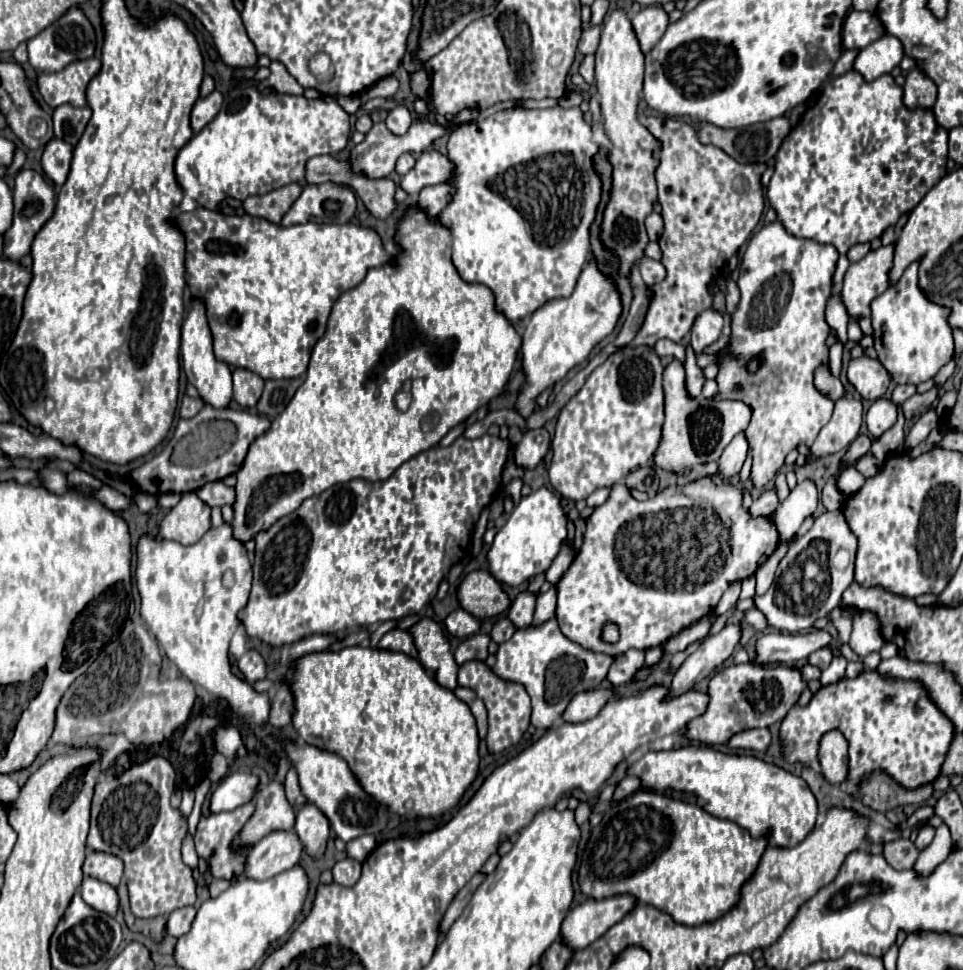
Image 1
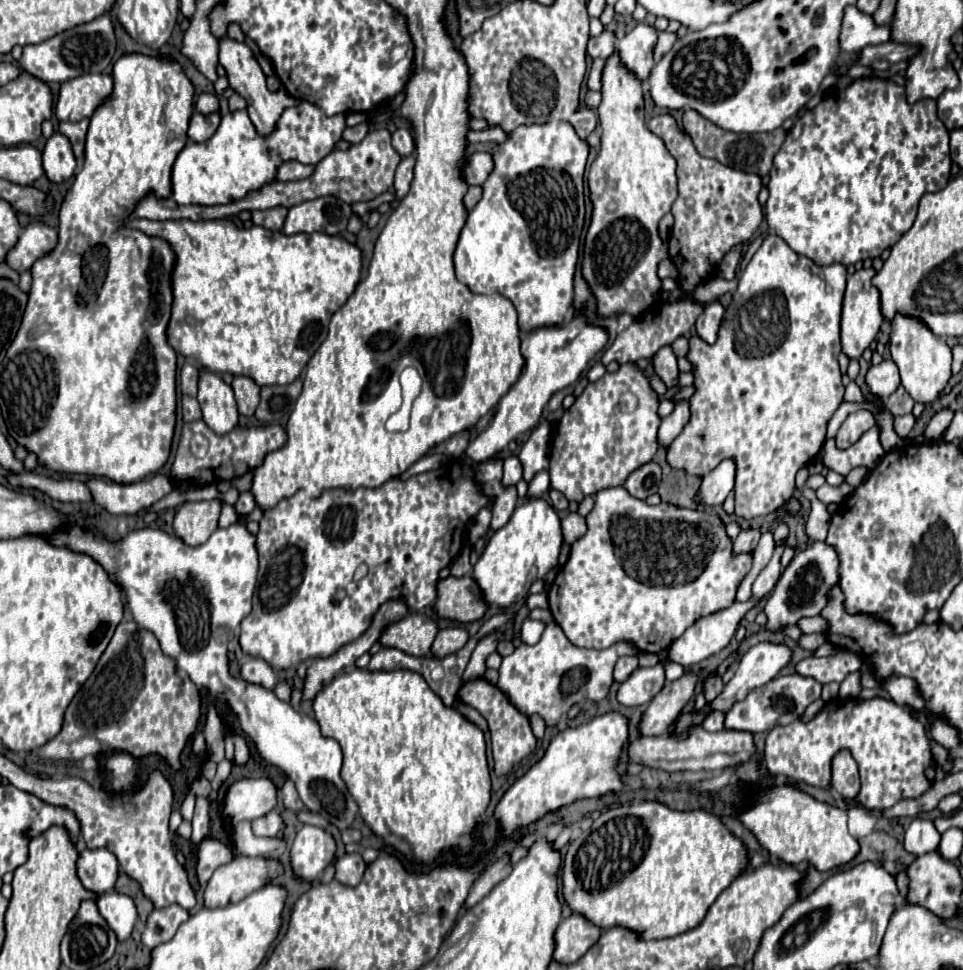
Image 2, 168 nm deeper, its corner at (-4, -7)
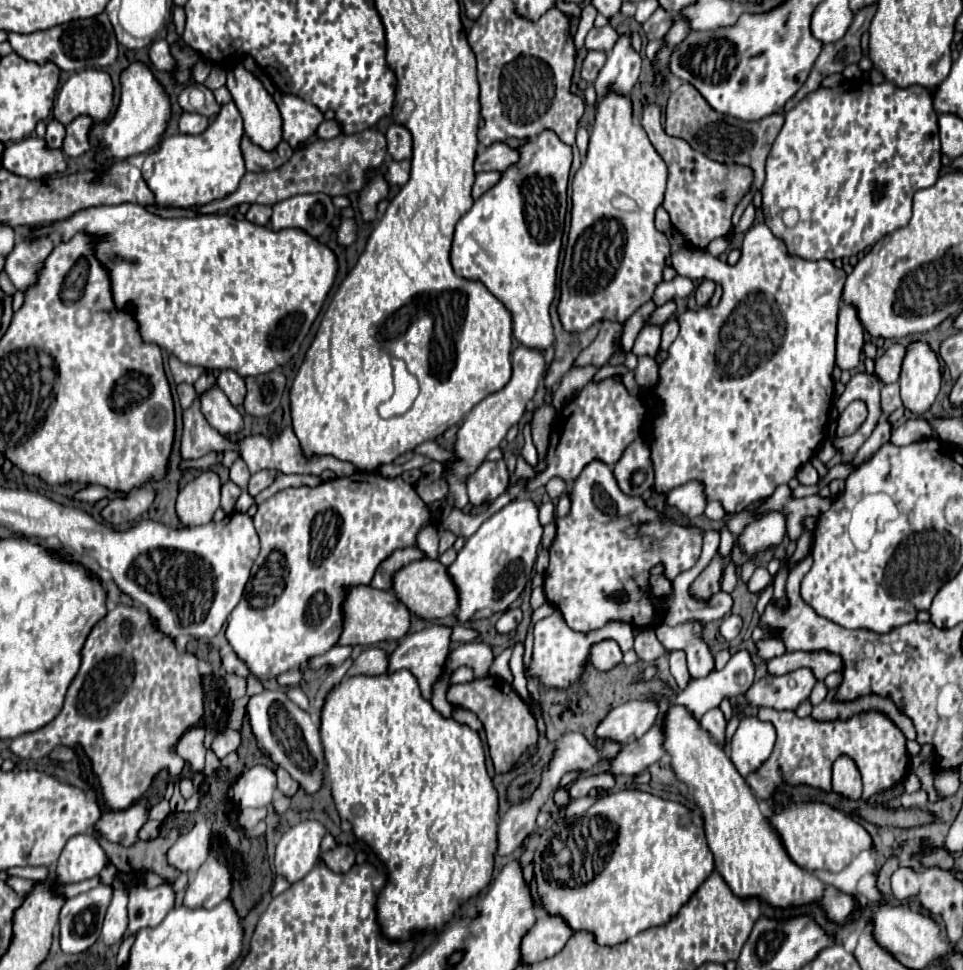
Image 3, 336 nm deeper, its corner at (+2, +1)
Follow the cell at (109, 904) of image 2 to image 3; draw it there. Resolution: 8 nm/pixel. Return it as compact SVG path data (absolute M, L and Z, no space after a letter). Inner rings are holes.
M114 889L110 907L102 925L102 939L106 945L114 945L122 941L128 927L128 893L122 889Z

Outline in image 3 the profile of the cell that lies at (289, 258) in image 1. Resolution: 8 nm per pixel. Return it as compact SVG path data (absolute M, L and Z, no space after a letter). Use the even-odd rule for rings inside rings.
M122 203L118 207L90 207L90 211L78 211L78 215L72 215L70 219L62 221L62 223L54 223L52 227L42 227L40 233L50 233L56 231L60 233L60 237L64 241L68 241L72 235L76 235L78 231L88 231L94 237L98 237L98 247L96 247L96 255L100 259L100 263L110 269L110 281L114 287L114 303L118 303L118 307L126 307L126 303L134 303L134 307L138 307L138 325L140 325L140 333L142 339L146 343L156 343L162 349L174 353L180 361L188 363L188 365L200 365L204 369L234 369L238 371L242 377L250 377L250 375L262 375L262 373L270 373L276 367L286 365L300 349L304 337L308 335L312 323L316 321L318 313L322 311L322 305L336 281L336 273L338 273L338 259L334 255L334 251L326 245L322 245L318 239L314 239L312 235L308 235L302 229L282 229L282 231L272 231L268 227L260 227L254 225L246 219L238 221L230 215L190 215L190 217L160 217L152 211L148 211L142 205L134 205L134 203Z

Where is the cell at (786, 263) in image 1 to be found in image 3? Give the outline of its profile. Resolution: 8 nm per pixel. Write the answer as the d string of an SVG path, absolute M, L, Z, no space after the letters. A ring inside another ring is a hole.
M766 223L752 225L746 231L744 243L742 243L742 255L736 265L731 266L727 262L718 261L716 257L706 257L706 251L690 251L680 249L672 253L672 267L678 275L686 275L688 278L712 279L722 285L724 293L716 307L706 307L704 311L686 311L678 317L680 333L676 341L670 345L670 357L660 365L660 383L652 387L644 401L650 407L652 413L652 425L648 431L650 451L652 451L652 463L656 471L656 489L662 493L672 491L674 487L680 487L688 481L700 481L706 487L708 499L718 499L726 513L736 515L744 511L754 501L766 499L774 493L774 489L782 483L788 483L792 477L796 477L798 469L810 461L812 455L820 449L820 443L826 437L826 425L828 425L828 413L832 407L832 393L834 393L834 381L832 381L832 369L834 369L834 355L836 355L836 319L838 319L838 307L842 299L842 289L846 281L846 273L842 269L836 269L832 261L820 259L820 261L806 261L800 257L794 257L786 251L786 245L782 239L778 239ZM654 399L660 401L660 407L654 405Z

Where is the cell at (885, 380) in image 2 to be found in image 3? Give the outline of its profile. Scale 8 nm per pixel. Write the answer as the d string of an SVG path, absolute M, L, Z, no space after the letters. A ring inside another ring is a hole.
M894 343L890 345L882 357L876 359L876 365L874 365L874 375L878 377L878 381L882 383L894 383L898 381L898 375L900 375L900 363L902 363L902 345L900 343Z

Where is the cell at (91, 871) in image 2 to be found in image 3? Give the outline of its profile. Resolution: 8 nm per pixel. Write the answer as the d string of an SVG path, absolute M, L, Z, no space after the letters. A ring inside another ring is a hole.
M82 833L66 843L56 865L56 877L60 883L78 883L98 877L104 867L106 853L98 845L98 839L90 833Z

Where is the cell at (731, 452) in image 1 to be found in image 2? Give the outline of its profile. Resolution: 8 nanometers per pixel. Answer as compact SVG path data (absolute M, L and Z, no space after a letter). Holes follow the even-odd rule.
M726 459L714 471L704 475L700 489L696 493L696 499L698 503L708 507L722 505L728 493L732 491L732 487L734 487L734 463Z

